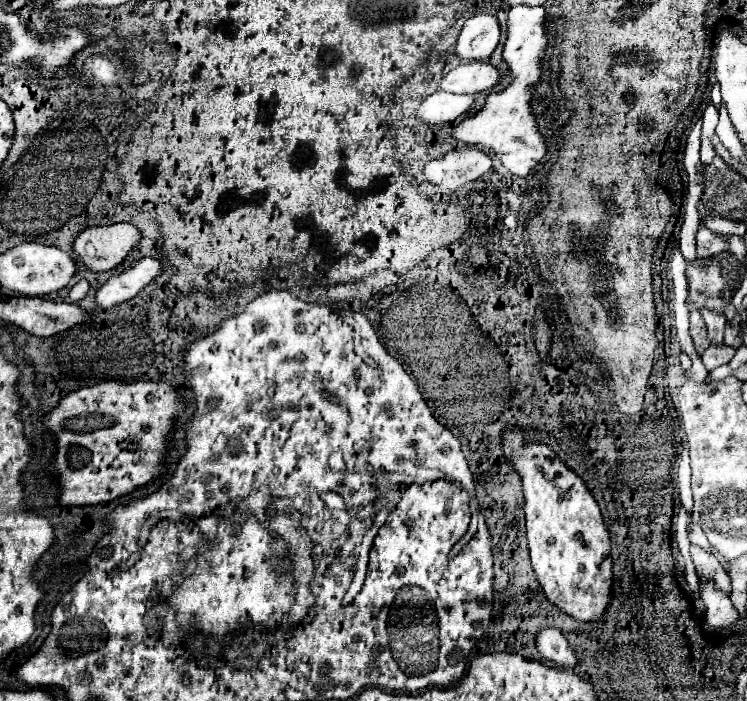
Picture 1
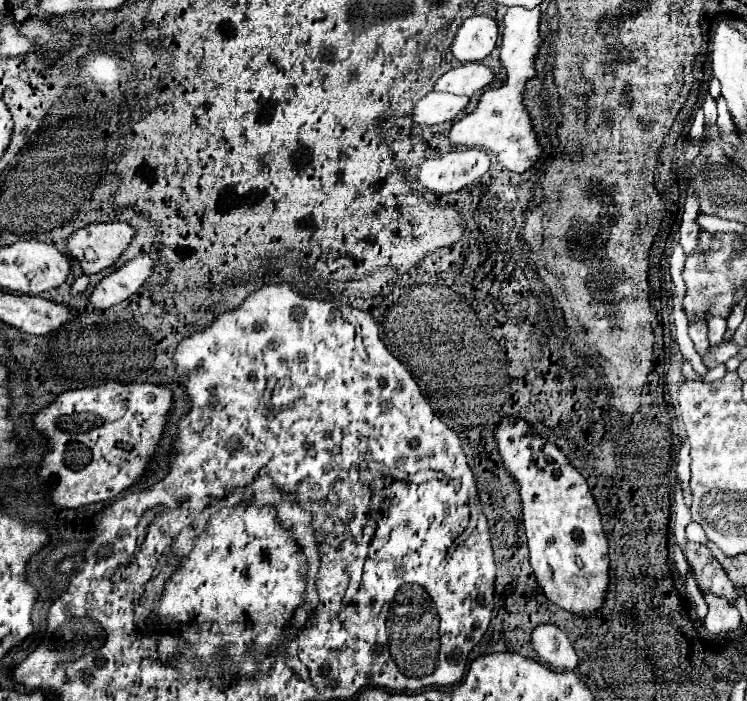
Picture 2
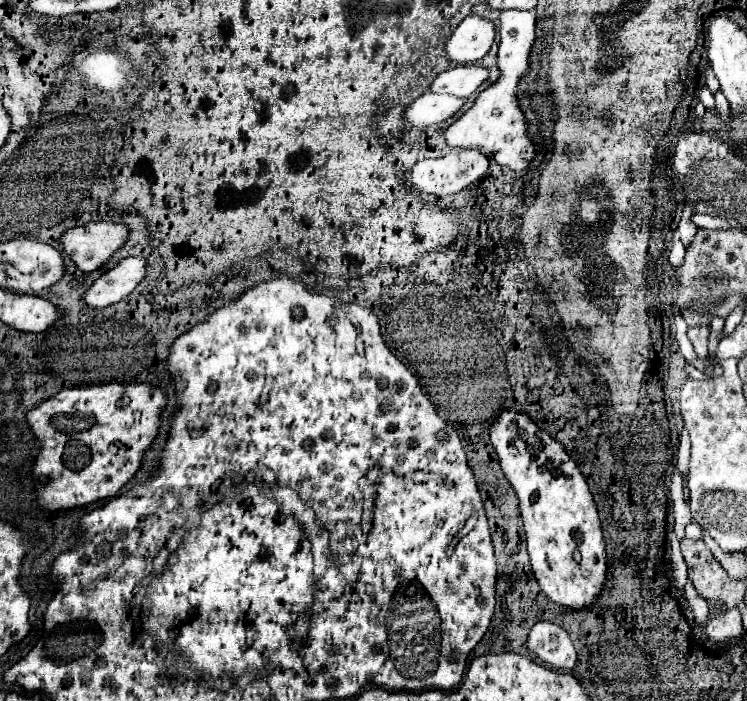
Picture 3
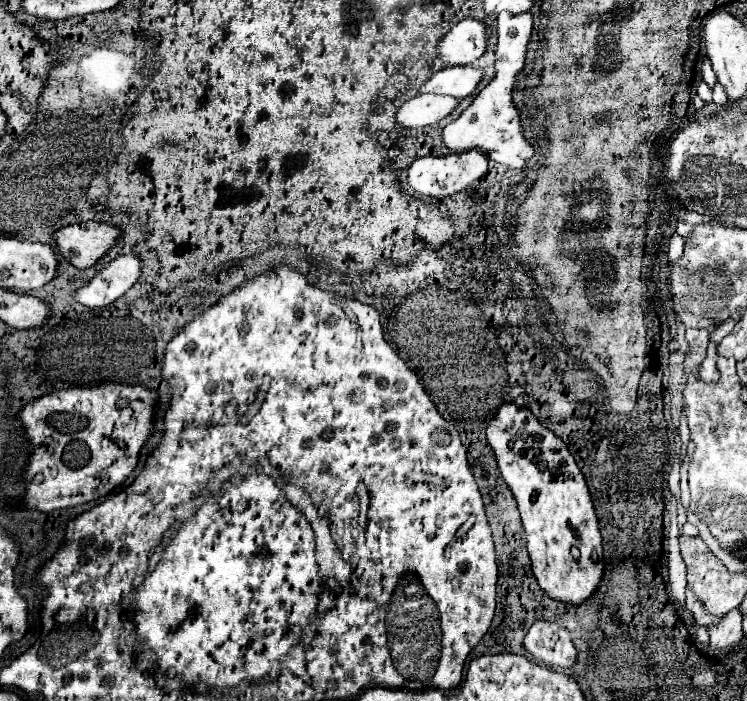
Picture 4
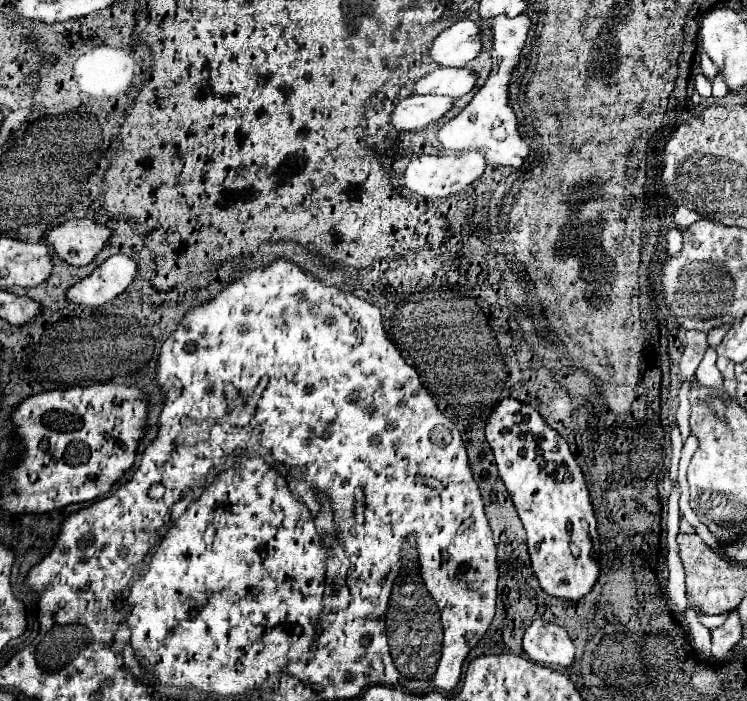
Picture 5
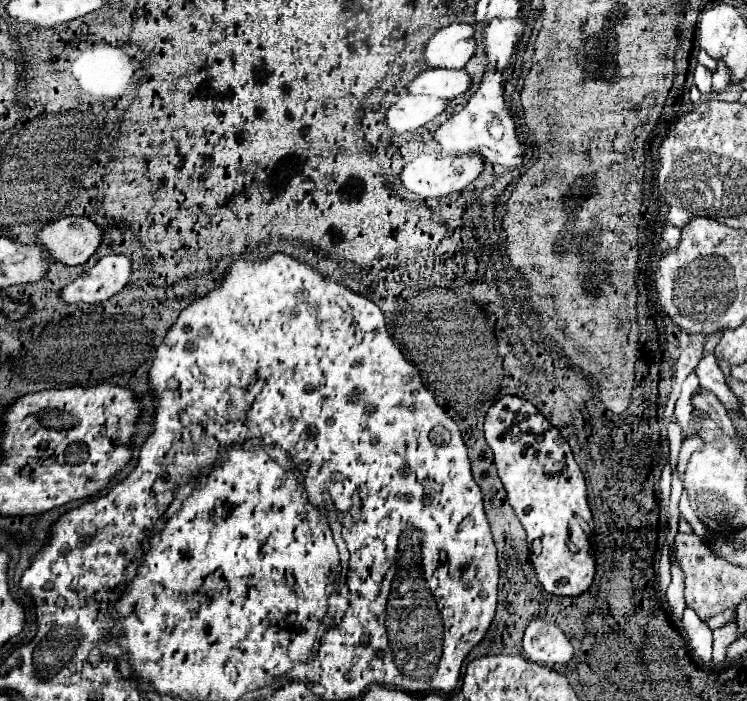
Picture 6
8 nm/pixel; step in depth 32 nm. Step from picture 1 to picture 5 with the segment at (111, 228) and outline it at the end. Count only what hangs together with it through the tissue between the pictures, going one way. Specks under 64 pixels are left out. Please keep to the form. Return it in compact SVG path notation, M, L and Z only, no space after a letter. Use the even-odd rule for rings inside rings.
M72 218L72 220L64 220L62 224L50 228L44 232L42 240L50 246L52 254L60 260L64 260L70 266L86 266L92 262L92 258L102 250L102 246L108 242L110 238L110 230L102 224L96 224L88 218Z

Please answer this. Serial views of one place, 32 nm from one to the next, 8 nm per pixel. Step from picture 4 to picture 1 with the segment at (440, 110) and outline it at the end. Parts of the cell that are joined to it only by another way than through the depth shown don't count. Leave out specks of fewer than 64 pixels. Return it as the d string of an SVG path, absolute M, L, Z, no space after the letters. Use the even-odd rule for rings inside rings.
M434 92L418 106L418 118L422 122L454 122L458 116L468 114L474 104L474 96L460 96L448 92Z

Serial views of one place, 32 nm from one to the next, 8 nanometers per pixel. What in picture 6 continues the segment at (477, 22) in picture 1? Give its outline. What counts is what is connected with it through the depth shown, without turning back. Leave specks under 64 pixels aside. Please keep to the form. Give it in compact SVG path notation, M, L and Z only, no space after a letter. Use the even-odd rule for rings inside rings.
M450 24L436 30L422 50L422 64L430 68L458 70L474 54L476 46L472 40L470 24Z

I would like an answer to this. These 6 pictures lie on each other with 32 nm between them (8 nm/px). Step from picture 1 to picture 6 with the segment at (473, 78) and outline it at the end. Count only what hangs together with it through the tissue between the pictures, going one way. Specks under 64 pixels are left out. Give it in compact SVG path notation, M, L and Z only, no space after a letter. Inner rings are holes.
M424 70L406 86L408 94L428 94L444 100L452 100L464 94L470 86L466 70Z

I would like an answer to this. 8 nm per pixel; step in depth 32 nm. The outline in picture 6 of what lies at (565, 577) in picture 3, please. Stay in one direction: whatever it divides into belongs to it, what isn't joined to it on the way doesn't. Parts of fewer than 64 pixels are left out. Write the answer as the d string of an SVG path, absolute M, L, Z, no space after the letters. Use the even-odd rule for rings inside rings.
M512 394L498 398L490 406L484 418L484 436L494 452L498 478L528 534L528 542L538 538L544 546L538 556L530 556L542 588L558 596L586 592L594 578L594 520L586 502L584 476L574 462L570 444L532 402Z

